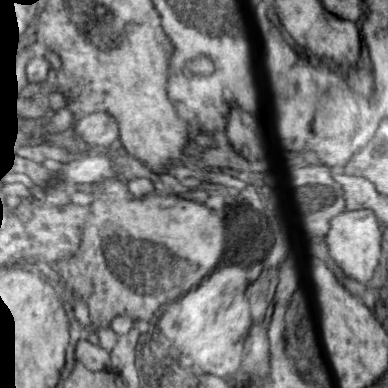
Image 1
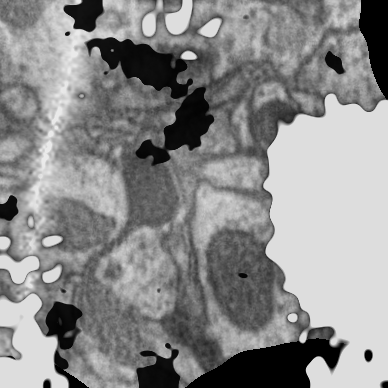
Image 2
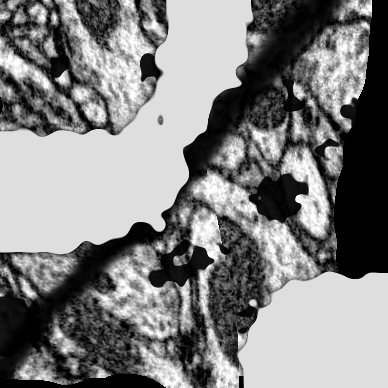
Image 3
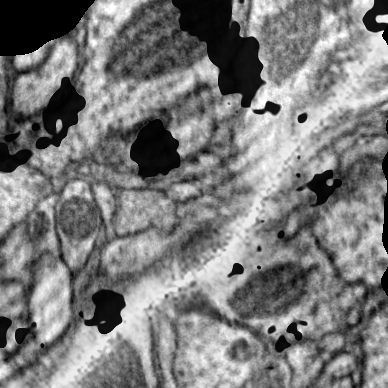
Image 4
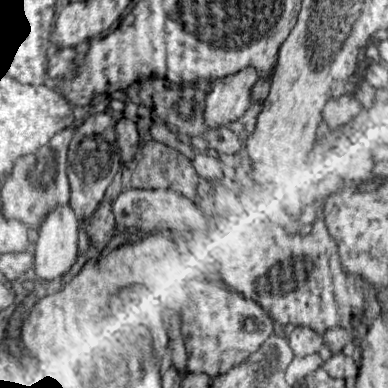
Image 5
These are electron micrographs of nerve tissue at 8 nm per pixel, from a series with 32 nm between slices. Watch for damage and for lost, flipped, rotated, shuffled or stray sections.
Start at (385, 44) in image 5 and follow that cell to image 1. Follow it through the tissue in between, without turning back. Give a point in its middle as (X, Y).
(37, 70)

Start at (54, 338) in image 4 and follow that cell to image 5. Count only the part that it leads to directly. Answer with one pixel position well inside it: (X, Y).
(55, 251)

